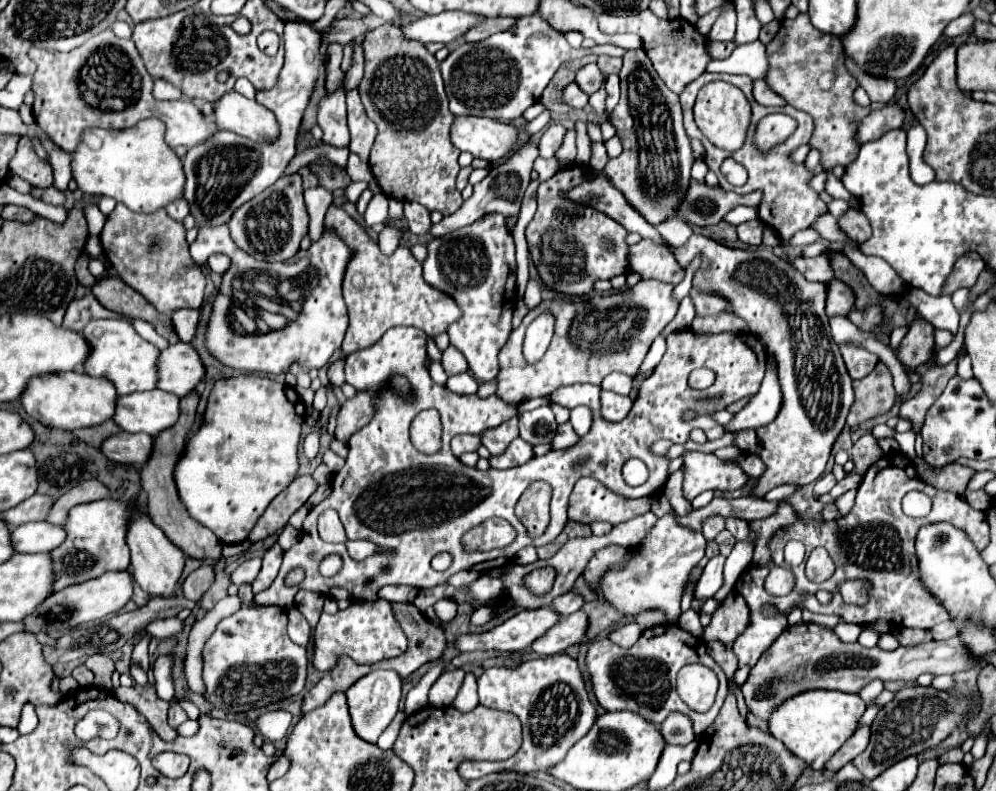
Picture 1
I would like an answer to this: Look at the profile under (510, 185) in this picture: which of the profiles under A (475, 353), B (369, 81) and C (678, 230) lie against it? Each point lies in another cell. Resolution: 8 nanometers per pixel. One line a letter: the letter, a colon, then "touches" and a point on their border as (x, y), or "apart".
A: touches (472, 223)
B: touches (455, 210)
C: apart

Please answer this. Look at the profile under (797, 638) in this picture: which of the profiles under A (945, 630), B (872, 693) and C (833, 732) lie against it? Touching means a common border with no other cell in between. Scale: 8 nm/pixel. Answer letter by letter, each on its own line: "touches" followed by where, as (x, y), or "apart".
A: touches (944, 638)
B: touches (869, 682)
C: touches (810, 689)

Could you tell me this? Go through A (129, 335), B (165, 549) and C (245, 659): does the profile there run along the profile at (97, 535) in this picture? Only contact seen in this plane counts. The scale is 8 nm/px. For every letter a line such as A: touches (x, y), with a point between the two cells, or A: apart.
A: apart
B: touches (125, 535)
C: apart

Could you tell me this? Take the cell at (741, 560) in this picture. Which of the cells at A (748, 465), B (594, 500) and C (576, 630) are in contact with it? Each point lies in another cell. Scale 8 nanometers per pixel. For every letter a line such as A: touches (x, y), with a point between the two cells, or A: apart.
A: apart
B: apart
C: apart

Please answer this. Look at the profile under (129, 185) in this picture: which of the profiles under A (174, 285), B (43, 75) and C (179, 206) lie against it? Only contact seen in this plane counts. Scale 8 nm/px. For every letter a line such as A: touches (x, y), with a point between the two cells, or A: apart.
A: touches (139, 212)
B: touches (126, 128)
C: touches (173, 200)

